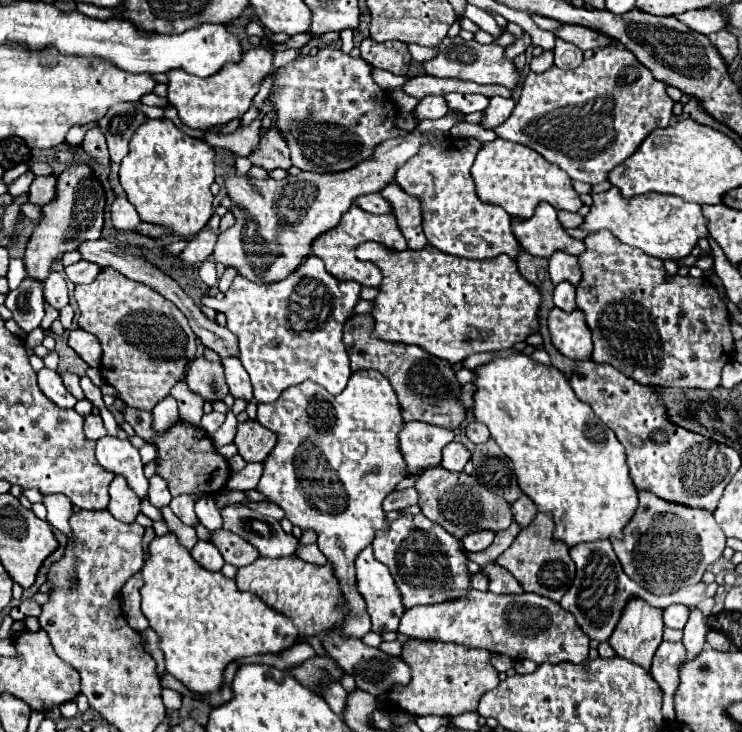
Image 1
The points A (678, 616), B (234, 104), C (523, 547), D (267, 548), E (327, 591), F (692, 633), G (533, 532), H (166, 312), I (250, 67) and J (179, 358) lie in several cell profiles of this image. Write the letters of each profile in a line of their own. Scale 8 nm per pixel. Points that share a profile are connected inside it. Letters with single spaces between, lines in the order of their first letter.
A
B I
C G
D
E
F
H J

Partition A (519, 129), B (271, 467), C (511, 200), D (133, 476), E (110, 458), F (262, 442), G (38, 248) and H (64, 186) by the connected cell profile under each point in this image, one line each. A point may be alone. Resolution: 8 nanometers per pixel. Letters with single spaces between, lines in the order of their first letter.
A
B
C
D E
F
G H

